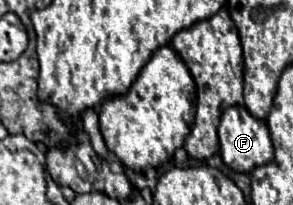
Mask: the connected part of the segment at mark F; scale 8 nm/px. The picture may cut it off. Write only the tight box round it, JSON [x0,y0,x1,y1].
[218,105,274,173]

